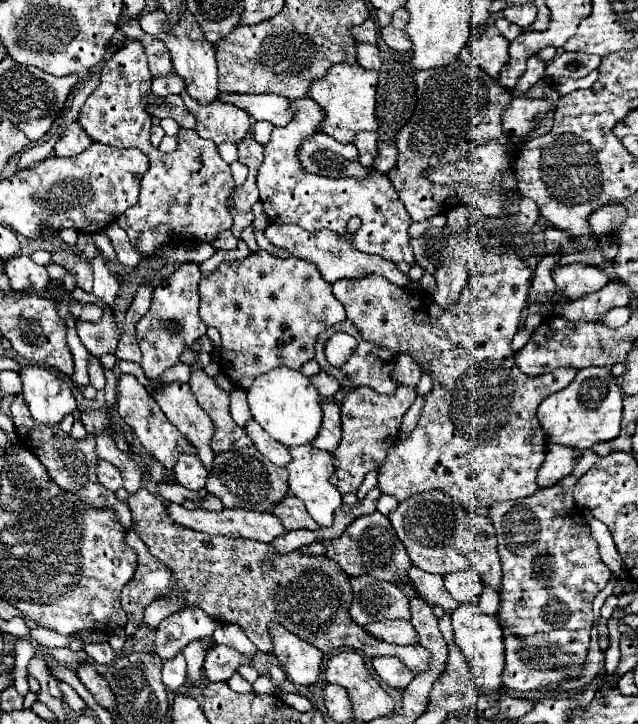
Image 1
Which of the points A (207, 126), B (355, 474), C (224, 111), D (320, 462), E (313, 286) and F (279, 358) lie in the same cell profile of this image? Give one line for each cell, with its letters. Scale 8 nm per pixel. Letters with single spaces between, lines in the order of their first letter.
A C
B
D
E F

